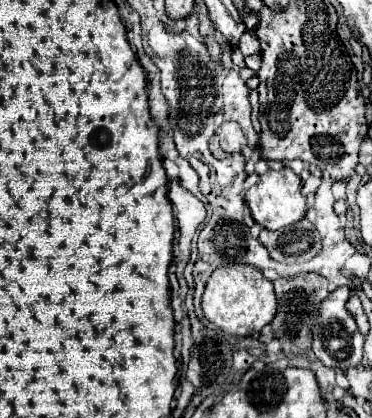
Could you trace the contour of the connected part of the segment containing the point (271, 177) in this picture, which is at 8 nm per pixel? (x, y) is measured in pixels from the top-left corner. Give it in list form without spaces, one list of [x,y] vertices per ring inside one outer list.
[[[289,167],[269,169],[267,173],[259,175],[259,181],[247,189],[245,203],[251,209],[255,223],[259,223],[265,229],[281,229],[281,227],[293,225],[301,217],[305,217],[305,211],[307,211],[305,197],[301,193],[301,179]]]

